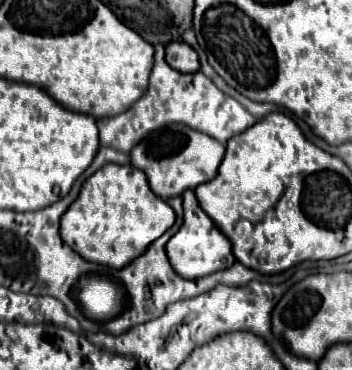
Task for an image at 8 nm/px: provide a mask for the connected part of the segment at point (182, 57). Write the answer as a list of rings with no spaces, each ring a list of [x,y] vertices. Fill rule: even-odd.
[[[172,41],[166,45],[166,63],[182,73],[196,73],[200,69],[196,51],[184,41]]]

